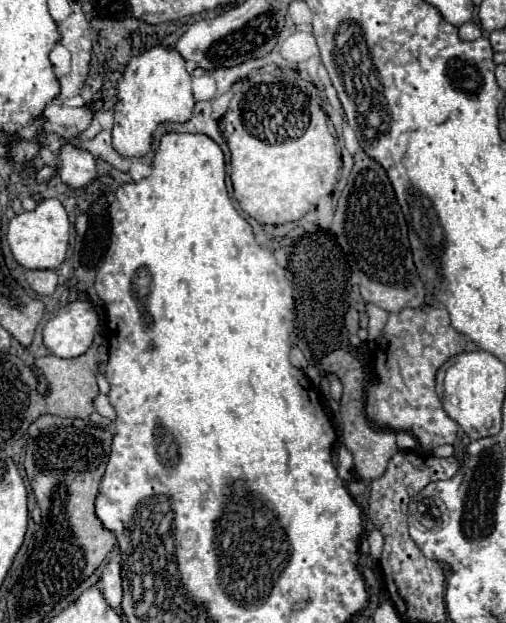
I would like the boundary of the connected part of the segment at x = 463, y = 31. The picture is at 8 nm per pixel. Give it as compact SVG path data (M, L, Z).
M468 21L468 23L458 27L458 37L464 39L464 41L474 41L474 39L482 37L482 29L476 21Z

